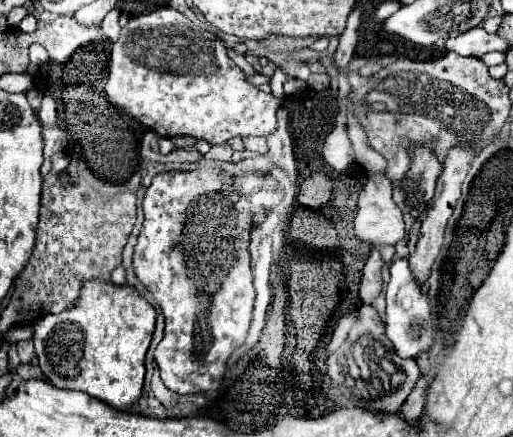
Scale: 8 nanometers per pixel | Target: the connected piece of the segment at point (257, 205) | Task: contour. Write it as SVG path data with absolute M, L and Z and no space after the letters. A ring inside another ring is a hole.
M199 168L199 170L193 170L193 172L163 172L163 174L157 174L153 178L151 186L147 188L145 198L143 198L145 222L143 222L143 230L139 234L139 242L135 246L133 268L135 268L135 274L141 280L141 284L145 284L149 288L149 292L153 294L153 298L159 302L163 316L165 316L165 336L155 350L155 362L161 370L163 384L171 392L175 392L175 394L195 394L195 392L217 390L221 386L227 358L231 356L231 352L237 346L241 346L245 342L245 336L247 336L247 330L249 330L249 324L251 324L253 302L255 302L255 288L253 288L253 274L251 274L251 254L249 254L251 216L253 214L267 214L267 210L271 210L273 204L279 204L281 198L283 198L283 192L269 174L265 174L265 176L245 174L245 178L233 178L227 172L221 172L221 170L215 170L215 168Z

